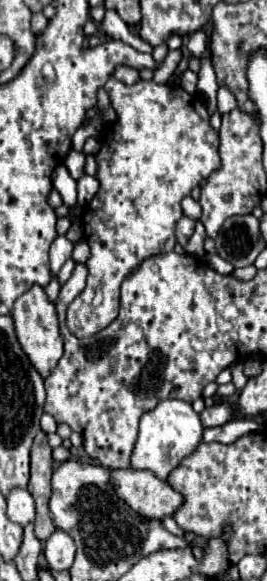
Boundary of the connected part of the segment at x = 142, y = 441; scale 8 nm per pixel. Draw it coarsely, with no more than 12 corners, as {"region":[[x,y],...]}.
{"region":[[160,400],[140,418],[132,468],[166,476],[202,442],[192,404]]}

